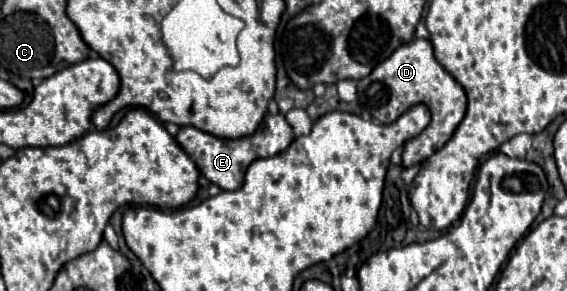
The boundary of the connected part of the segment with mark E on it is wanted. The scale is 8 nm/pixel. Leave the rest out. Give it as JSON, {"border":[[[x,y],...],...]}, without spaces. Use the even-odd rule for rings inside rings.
{"border":[[[267,113],[263,123],[257,127],[257,131],[249,137],[241,137],[241,139],[221,139],[215,137],[211,133],[205,133],[197,127],[181,127],[181,131],[177,133],[177,143],[183,147],[183,151],[187,151],[187,155],[191,155],[193,163],[197,165],[197,169],[215,185],[219,185],[225,191],[235,191],[243,185],[243,175],[247,171],[247,167],[259,159],[259,157],[271,157],[277,155],[279,151],[285,151],[291,141],[295,139],[289,123],[285,121],[285,117],[281,113],[271,115]]]}

